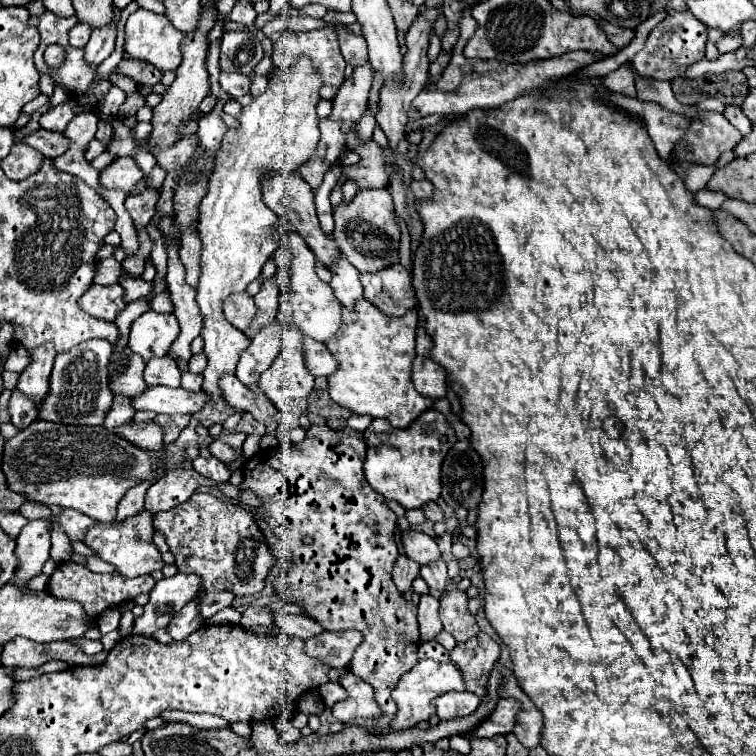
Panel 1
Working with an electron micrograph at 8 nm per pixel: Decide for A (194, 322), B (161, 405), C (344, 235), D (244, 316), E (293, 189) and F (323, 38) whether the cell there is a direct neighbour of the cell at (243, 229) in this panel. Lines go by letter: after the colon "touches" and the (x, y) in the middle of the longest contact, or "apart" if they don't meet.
A: touches (199, 310)
B: touches (207, 393)
C: apart
D: touches (224, 313)
E: touches (264, 201)
F: touches (312, 64)

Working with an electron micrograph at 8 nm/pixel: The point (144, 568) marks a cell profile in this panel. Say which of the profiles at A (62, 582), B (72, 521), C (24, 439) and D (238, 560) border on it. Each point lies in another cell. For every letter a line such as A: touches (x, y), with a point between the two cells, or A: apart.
A: touches (132, 577)
B: touches (88, 529)
C: touches (105, 522)
D: touches (152, 522)

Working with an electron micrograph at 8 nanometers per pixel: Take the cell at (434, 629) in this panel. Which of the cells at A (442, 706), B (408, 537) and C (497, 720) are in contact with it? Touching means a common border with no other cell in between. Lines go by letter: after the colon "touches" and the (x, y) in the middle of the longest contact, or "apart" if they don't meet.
A: apart
B: apart
C: apart

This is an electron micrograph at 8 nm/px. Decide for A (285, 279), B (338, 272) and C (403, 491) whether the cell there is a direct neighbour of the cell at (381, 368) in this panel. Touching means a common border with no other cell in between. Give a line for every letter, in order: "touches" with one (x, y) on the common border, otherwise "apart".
A: touches (338, 327)
B: touches (355, 305)
C: touches (401, 428)

